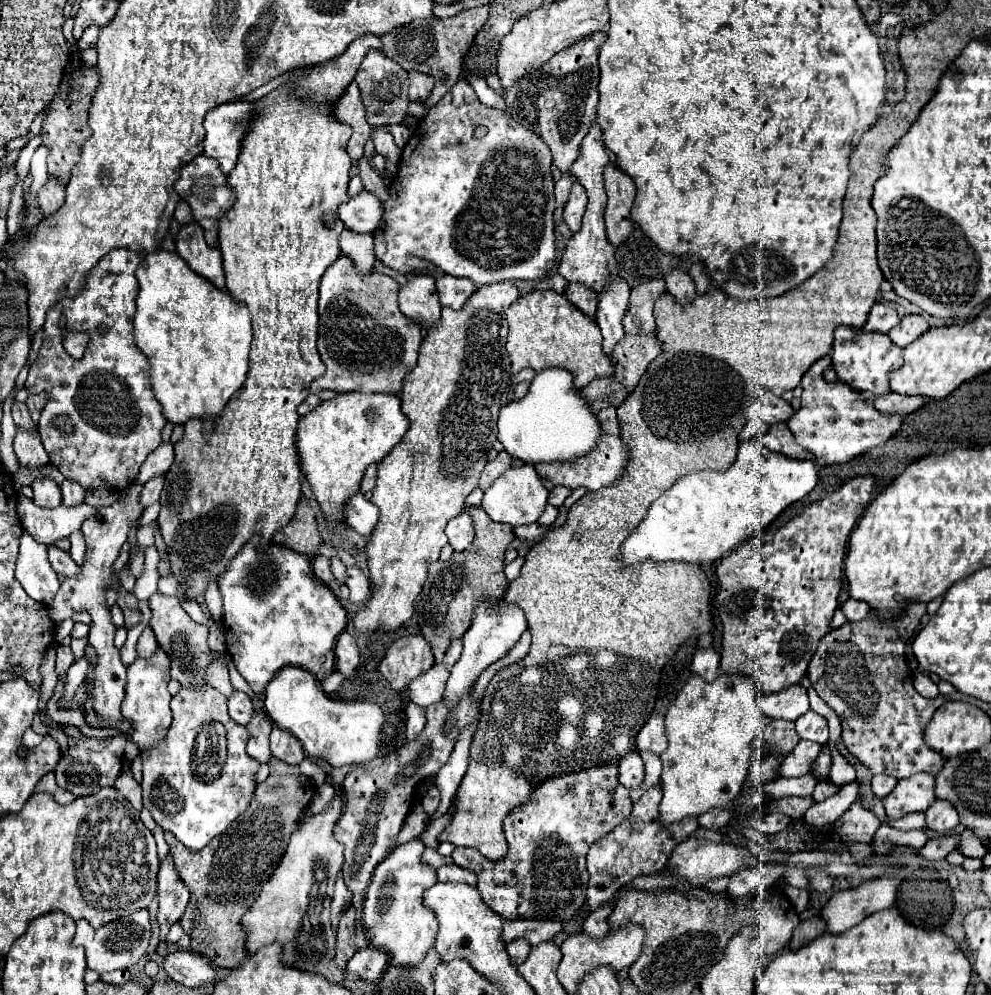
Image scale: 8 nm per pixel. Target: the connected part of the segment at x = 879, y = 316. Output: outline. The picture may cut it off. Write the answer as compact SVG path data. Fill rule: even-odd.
M877 301L869 313L869 319L865 323L865 331L881 331L887 333L891 327L895 327L899 323L899 313L895 311L895 307L891 303L885 301Z

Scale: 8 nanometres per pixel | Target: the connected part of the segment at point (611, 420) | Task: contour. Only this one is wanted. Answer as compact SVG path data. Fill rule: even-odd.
M615 407L601 409L597 413L597 419L601 421L605 435L603 435L603 439L599 441L597 449L591 455L585 455L583 459L577 459L575 463L537 463L535 465L537 473L541 477L547 477L553 485L563 485L563 487L567 487L571 491L579 489L579 487L585 487L587 493L591 493L591 491L599 491L603 487L613 485L621 477L623 467L629 463L629 445L621 437L621 429L619 429L617 409Z

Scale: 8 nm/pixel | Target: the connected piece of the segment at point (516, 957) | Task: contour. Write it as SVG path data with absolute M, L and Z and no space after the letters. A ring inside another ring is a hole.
M513 939L513 943L507 943L507 953L515 967L519 967L527 959L529 949L531 947L529 947L529 943L525 943L525 939Z

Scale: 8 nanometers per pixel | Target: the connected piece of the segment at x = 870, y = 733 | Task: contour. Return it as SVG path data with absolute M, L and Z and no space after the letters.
M911 603L899 617L885 623L875 611L869 611L865 619L843 623L839 629L827 633L809 663L811 685L839 715L847 749L873 773L885 773L897 779L905 779L919 771L939 773L945 759L931 747L925 747L925 723L929 723L937 707L945 701L973 703L971 699L975 699L960 692L928 699L915 691L905 657L905 643L913 637L923 615L923 603Z

